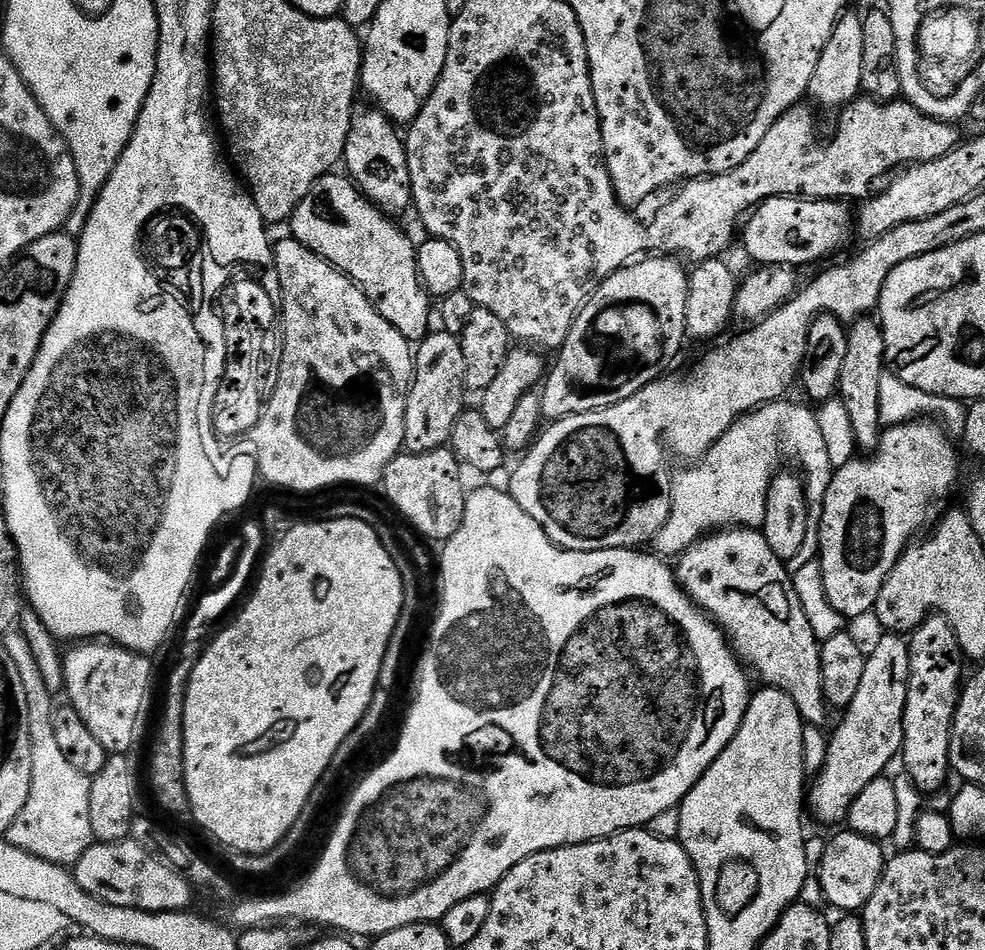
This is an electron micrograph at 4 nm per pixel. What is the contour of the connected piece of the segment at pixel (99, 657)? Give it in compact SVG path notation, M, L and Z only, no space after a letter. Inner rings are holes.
M80 642L72 648L64 656L64 688L68 691L67 703L74 709L78 710L78 714L82 714L82 722L86 722L86 726L94 733L94 738L98 738L98 742L102 742L102 746L109 754L128 754L133 750L132 743L136 740L136 727L140 724L140 715L144 712L144 703L148 700L148 687L152 684L152 664L147 655L131 652L128 648L119 647L111 642Z

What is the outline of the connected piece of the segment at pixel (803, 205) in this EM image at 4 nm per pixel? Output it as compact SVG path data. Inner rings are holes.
M775 196L769 200L764 200L757 207L753 208L750 215L742 224L742 240L744 236L744 248L748 251L748 256L752 260L757 260L760 266L795 266L794 264L816 264L819 260L824 260L827 256L832 256L835 252L840 252L852 240L854 236L854 216L848 213L849 205L839 200L802 200L798 196Z

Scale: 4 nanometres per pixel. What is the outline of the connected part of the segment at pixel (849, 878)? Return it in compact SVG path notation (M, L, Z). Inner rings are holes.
M840 830L828 844L824 857L820 860L820 877L818 883L824 892L828 904L841 908L844 914L856 914L864 909L866 902L878 890L878 882L884 873L886 855L885 845L878 840L871 840L851 830Z

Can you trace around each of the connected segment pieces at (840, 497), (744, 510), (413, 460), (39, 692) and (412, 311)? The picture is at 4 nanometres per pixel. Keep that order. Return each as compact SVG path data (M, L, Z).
M921 418L919 420L912 420L908 424L891 425L891 427L881 435L880 445L876 447L875 452L871 453L867 458L854 458L846 466L835 469L835 471L831 473L833 475L832 481L829 482L828 489L824 492L824 509L820 512L820 553L818 553L818 559L822 566L824 581L826 582L826 598L830 598L830 606L834 606L834 610L838 610L838 614L842 614L845 618L864 616L867 612L869 615L869 613L875 609L876 599L882 590L882 586L886 582L886 578L890 574L890 570L894 570L894 566L899 562L900 556L907 551L913 541L915 541L925 529L935 525L936 521L940 519L942 509L945 507L944 499L951 494L952 487L960 480L960 456L956 453L955 446L952 445L953 437L949 435L941 425L940 429L939 426L935 424L936 422L937 421L932 418Z
M788 398L775 400L738 417L703 460L685 467L688 468L685 472L675 473L670 518L654 541L655 551L661 557L679 558L690 546L717 530L763 529L768 491L781 471L780 451L784 444L792 444L800 460L828 461L830 454L815 411L808 409L807 403L791 404L790 401Z
M445 446L433 452L414 454L408 452L396 456L384 471L382 489L388 500L421 532L432 540L447 542L455 534L464 517L466 487L460 481L462 465Z
M20 630L7 632L2 638L2 646L22 677L22 687L26 694L26 718L30 726L30 754L32 755L32 777L30 794L22 814L14 818L6 834L9 844L18 846L51 864L75 866L94 843L90 826L90 786L89 777L83 776L62 754L54 735L52 714L52 692L44 681L44 672L36 661L32 644Z
M329 174L318 178L310 194L306 194L302 202L298 202L290 221L291 239L306 246L314 254L323 258L326 263L334 265L337 270L351 278L364 291L366 298L374 306L374 310L378 310L378 314L382 314L382 318L386 318L386 322L390 322L390 326L394 326L398 334L402 334L410 342L423 340L429 335L433 327L431 324L434 324L434 300L424 289L424 283L420 277L416 261L417 241L412 241L396 225L399 223L395 219L385 216L376 205L371 204L347 175L336 175Z

